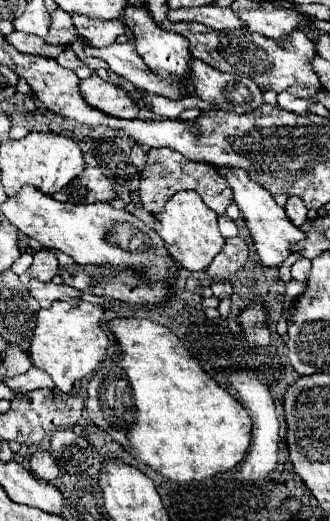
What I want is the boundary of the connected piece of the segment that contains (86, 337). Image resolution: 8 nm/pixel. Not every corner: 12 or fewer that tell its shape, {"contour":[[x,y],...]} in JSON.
{"contour":[[53,302],[31,360],[61,392],[117,356],[105,308]]}

